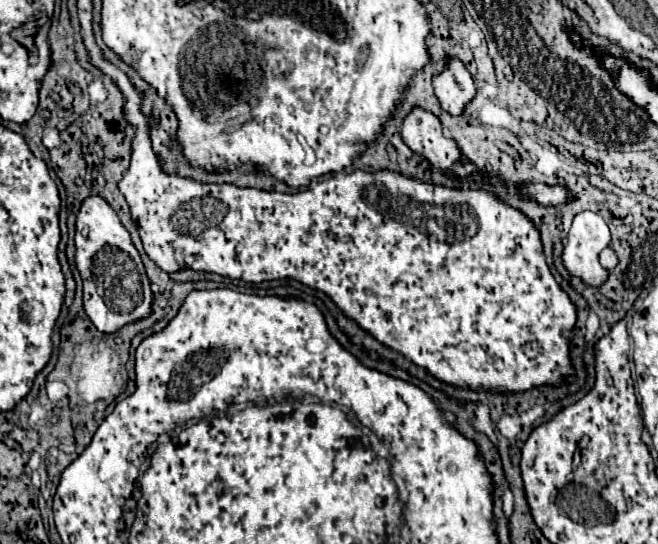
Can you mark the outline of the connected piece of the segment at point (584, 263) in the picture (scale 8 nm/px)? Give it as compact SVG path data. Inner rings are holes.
M576 214L562 252L564 268L592 288L602 286L608 278L608 270L600 266L596 254L600 254L602 248L610 246L610 242L610 228L598 214Z

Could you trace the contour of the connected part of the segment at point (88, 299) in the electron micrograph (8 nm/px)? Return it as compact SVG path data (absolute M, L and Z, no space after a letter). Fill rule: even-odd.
M100 196L82 200L76 214L76 268L84 284L84 310L100 332L116 332L122 326L136 322L150 314L152 290L142 270L142 260L130 240L128 230L122 226L116 210ZM88 228L88 236L84 232Z

